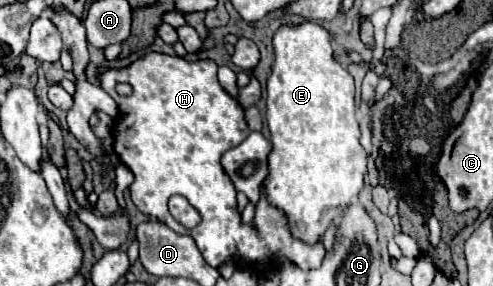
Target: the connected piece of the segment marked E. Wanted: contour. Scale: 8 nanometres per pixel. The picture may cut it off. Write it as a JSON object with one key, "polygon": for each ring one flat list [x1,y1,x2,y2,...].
{"polygon":[[302,23,298,27,280,27,274,35,276,61,266,85,266,121,272,133,272,151,268,155,268,175,262,189,272,207,282,209,294,239,308,245,322,241,332,221,358,197,364,187,366,151,360,145,360,129,356,123,354,79,346,67,332,59,330,33,318,23]]}

